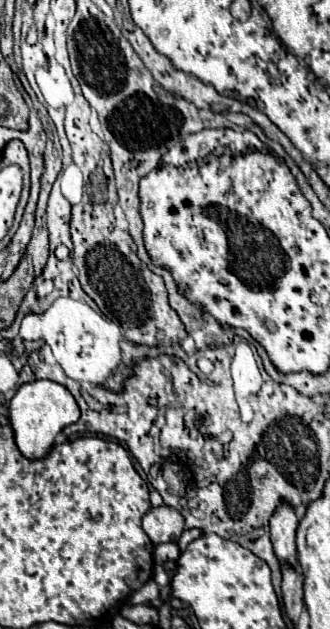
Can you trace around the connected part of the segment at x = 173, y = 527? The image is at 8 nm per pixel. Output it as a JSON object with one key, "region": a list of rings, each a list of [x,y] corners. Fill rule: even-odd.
{"region":[[[160,505],[160,507],[152,507],[144,515],[142,527],[154,545],[166,541],[178,541],[184,531],[184,517],[178,509]]]}

